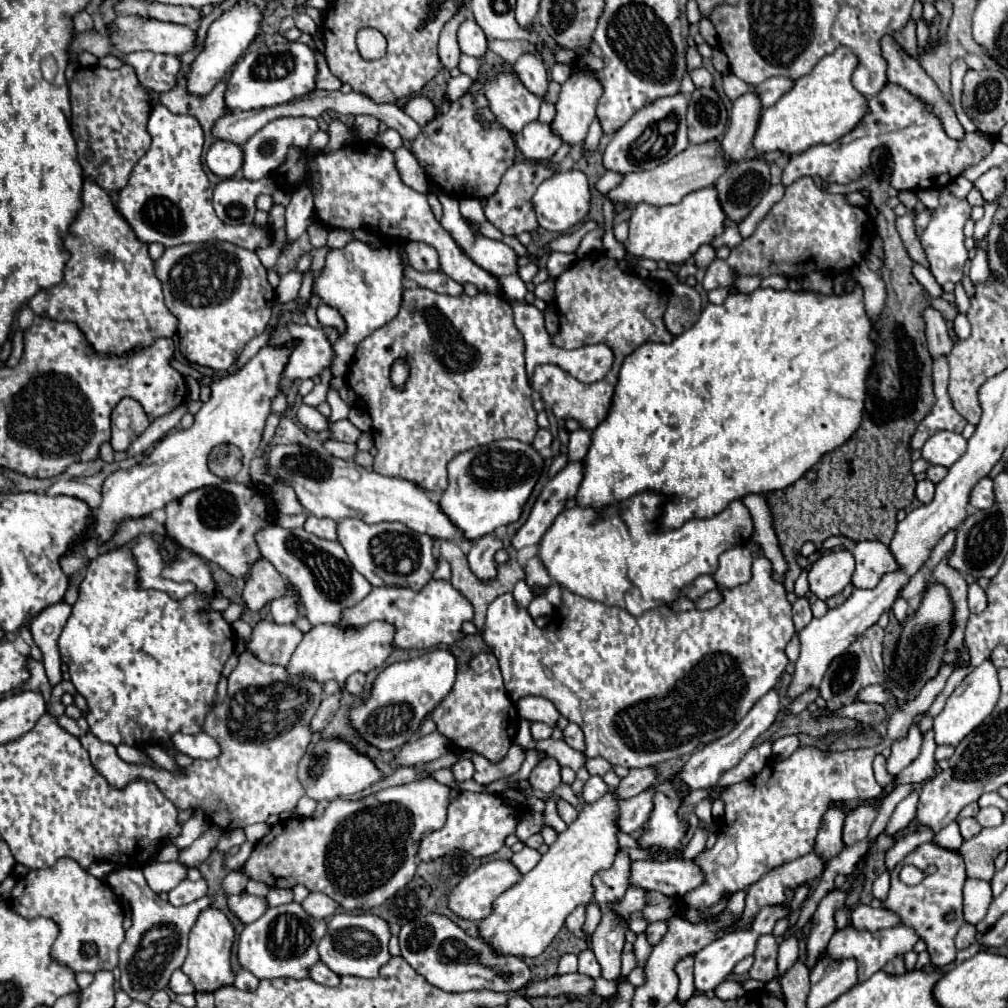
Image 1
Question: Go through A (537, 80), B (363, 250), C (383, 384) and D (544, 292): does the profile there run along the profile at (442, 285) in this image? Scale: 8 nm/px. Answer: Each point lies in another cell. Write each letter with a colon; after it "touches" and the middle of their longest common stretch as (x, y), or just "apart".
A: apart
B: touches (404, 271)
C: touches (441, 293)
D: apart

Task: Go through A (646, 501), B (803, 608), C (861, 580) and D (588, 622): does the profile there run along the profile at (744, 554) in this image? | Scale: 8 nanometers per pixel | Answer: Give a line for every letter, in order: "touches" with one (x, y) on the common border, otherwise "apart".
A: touches (723, 552)
B: apart
C: apart
D: touches (744, 582)

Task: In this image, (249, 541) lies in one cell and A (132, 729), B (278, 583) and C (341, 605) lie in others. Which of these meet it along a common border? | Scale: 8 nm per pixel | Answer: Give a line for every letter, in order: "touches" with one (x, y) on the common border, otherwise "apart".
A: touches (194, 552)
B: touches (251, 568)
C: touches (256, 540)

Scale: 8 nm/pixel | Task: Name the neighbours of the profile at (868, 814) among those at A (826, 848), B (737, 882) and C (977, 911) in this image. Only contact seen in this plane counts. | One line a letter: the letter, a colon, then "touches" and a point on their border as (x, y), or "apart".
A: touches (842, 830)
B: touches (870, 798)
C: apart

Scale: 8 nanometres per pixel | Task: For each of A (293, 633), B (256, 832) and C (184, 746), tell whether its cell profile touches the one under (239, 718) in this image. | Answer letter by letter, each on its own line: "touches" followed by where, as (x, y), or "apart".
A: touches (265, 661)
B: touches (253, 823)
C: touches (217, 742)

